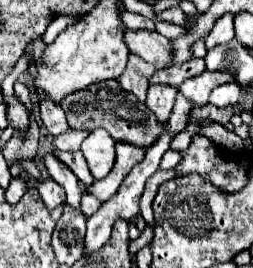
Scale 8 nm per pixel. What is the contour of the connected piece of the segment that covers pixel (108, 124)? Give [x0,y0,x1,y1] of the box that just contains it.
[60,80,166,148]

